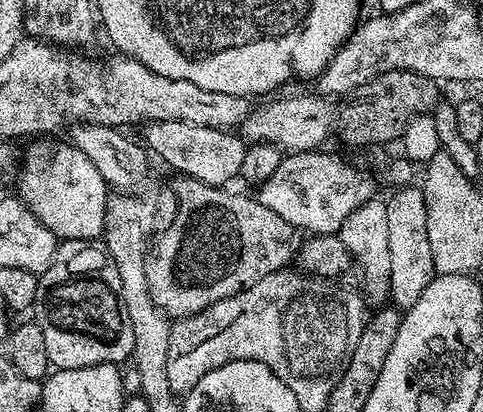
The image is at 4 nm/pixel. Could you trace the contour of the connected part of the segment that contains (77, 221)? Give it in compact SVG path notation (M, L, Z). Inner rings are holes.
M71 143L54 145L44 151L36 152L19 166L18 181L20 190L18 196L31 213L58 239L70 241L92 241L99 238L104 231L104 216L110 203L110 186L98 173L98 168Z

